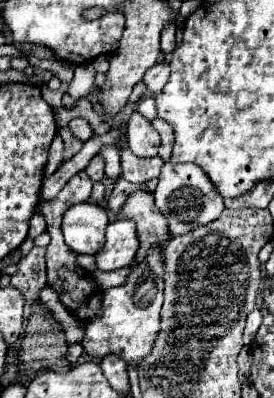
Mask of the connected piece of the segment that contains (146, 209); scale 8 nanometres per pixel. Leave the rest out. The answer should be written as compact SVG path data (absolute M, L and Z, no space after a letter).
M135 190L127 196L123 208L115 216L117 220L133 220L137 226L139 236L139 250L135 260L143 260L147 254L147 248L161 246L169 238L169 228L161 212L157 212L157 206L153 202L153 194L145 190Z

